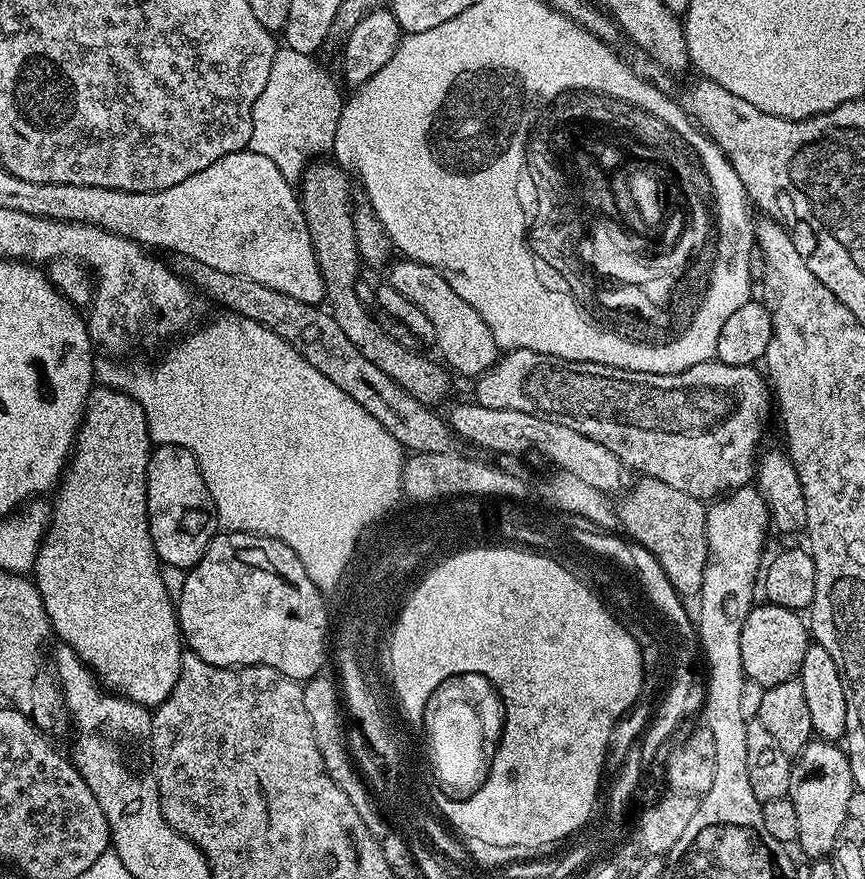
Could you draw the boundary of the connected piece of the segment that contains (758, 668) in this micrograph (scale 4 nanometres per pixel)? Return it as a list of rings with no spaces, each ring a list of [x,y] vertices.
[[[767,602],[753,607],[742,626],[742,666],[745,677],[753,684],[771,686],[793,679],[806,658],[810,643],[810,628],[799,611]]]

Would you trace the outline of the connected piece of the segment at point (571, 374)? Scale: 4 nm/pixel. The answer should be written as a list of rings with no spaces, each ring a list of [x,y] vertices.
[[[514,348],[505,351],[488,372],[484,372],[475,381],[476,396],[475,403],[493,408],[494,410],[522,410],[522,414],[534,414],[546,418],[550,422],[562,422],[562,426],[570,426],[570,430],[578,430],[578,434],[586,434],[586,438],[594,438],[606,450],[610,450],[624,463],[625,469],[632,468],[636,474],[652,476],[658,482],[666,482],[666,486],[674,486],[674,490],[682,490],[682,494],[690,494],[694,498],[705,502],[713,498],[723,497],[725,494],[745,487],[748,480],[753,479],[758,468],[758,449],[761,447],[760,435],[764,432],[764,419],[768,416],[768,404],[770,408],[770,388],[765,377],[756,373],[757,369],[753,365],[730,366],[715,358],[702,362],[698,366],[690,366],[681,372],[674,374],[650,374],[649,372],[635,372],[634,370],[622,370],[621,368],[611,368],[605,364],[595,364],[594,362],[574,362],[573,360],[563,360],[550,354],[538,354],[534,350],[522,350]]]

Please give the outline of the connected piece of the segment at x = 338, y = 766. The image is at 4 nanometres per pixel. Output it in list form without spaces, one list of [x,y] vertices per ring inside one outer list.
[[[317,674],[303,685],[304,701],[306,702],[306,714],[310,714],[310,726],[314,726],[314,738],[318,746],[318,754],[322,754],[322,762],[334,778],[338,790],[350,798],[350,806],[358,810],[358,816],[362,822],[366,822],[366,828],[377,838],[383,838],[390,831],[389,821],[380,806],[372,796],[372,792],[365,784],[363,776],[360,775],[355,763],[353,753],[350,751],[350,736],[344,733],[344,724],[346,728],[346,708],[342,703],[342,692],[338,687],[337,681],[332,680],[325,674]]]

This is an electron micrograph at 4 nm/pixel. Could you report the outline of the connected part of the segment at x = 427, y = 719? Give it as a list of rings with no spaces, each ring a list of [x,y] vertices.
[[[452,676],[428,698],[424,707],[423,728],[428,735],[428,752],[432,755],[430,770],[439,790],[441,788],[447,793],[448,800],[469,800],[486,782],[488,772],[492,769],[496,745],[499,744],[500,734],[504,731],[504,710],[500,695],[483,678]]]

